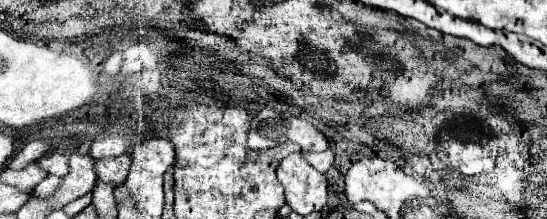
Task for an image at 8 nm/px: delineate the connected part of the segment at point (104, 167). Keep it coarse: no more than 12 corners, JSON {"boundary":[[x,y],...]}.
{"boundary":[[119,155],[95,163],[101,181],[121,185],[131,157]]}

